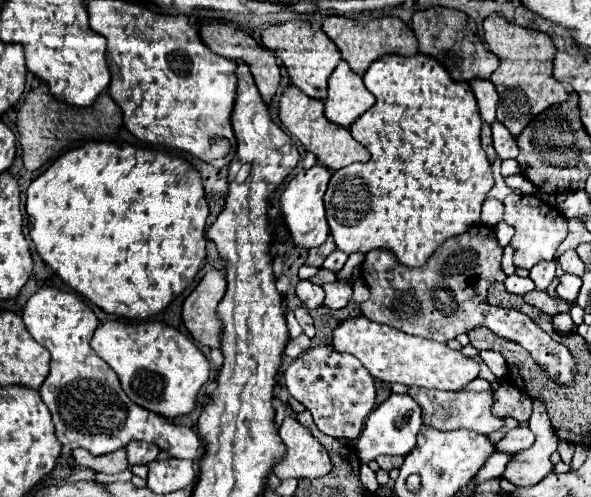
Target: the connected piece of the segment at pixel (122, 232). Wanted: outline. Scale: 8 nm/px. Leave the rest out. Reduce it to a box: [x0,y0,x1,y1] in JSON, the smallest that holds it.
[26,142,208,320]

